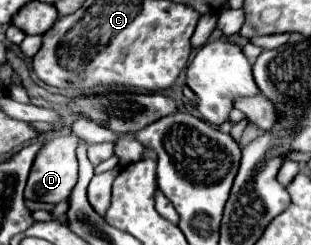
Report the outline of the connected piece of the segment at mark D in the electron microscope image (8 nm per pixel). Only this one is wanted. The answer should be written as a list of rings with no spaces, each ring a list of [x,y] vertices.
[[[68,134],[68,136],[58,136],[58,138],[50,140],[50,144],[44,144],[44,148],[40,148],[40,152],[34,158],[30,178],[28,178],[28,184],[24,190],[24,196],[28,200],[58,204],[70,196],[70,192],[78,180],[78,160],[76,160],[78,142],[80,142],[78,136]]]

